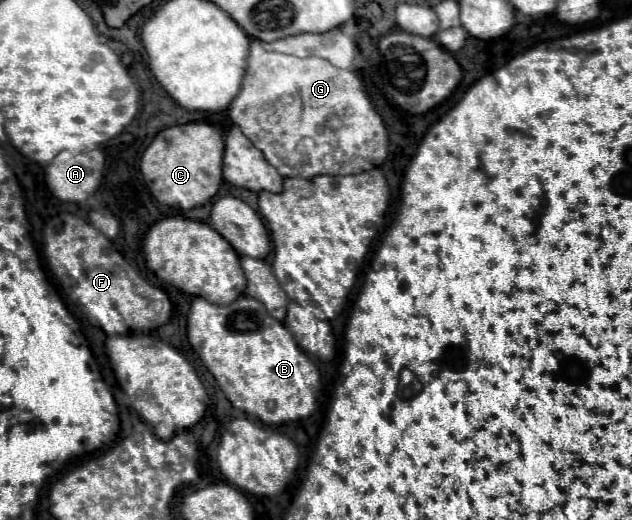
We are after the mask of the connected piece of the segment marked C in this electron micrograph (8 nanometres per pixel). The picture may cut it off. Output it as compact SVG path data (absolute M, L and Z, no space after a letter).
M189 122L161 130L149 148L141 156L141 174L151 194L165 206L189 210L209 202L221 182L221 158L223 158L221 132L205 122Z

